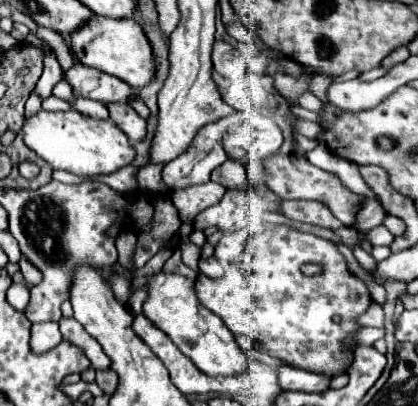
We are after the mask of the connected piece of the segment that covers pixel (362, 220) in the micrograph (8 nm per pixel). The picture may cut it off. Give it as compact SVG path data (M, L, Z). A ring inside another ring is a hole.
M365 198L361 202L361 206L363 208L359 208L359 212L357 212L355 220L353 220L353 228L359 230L359 232L367 232L367 230L379 226L385 220L385 216L387 216L385 210L383 210L383 206L377 200Z

